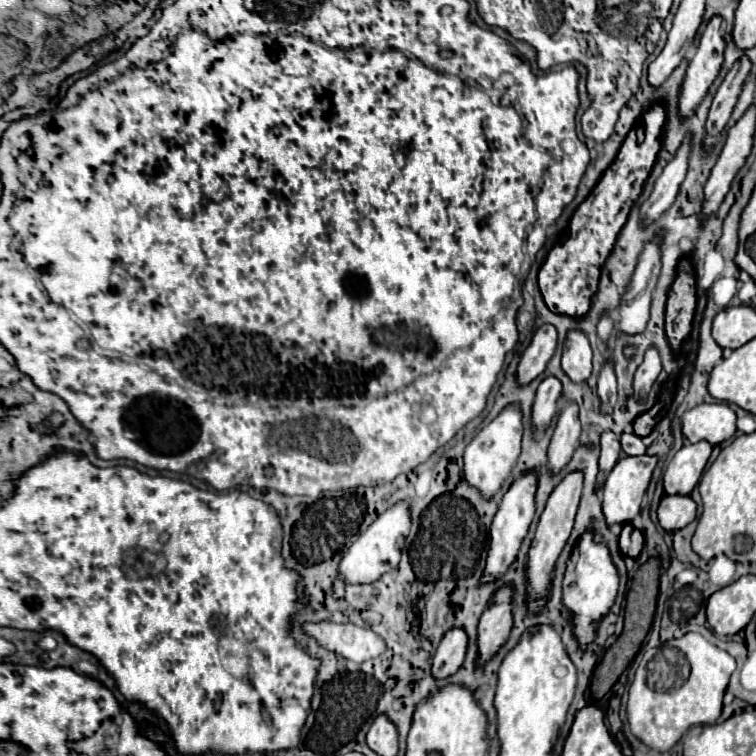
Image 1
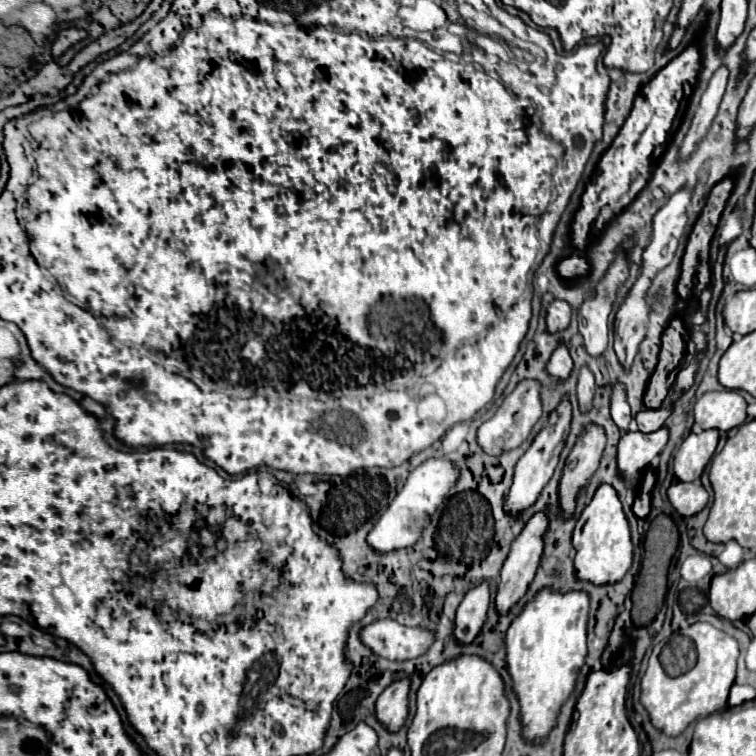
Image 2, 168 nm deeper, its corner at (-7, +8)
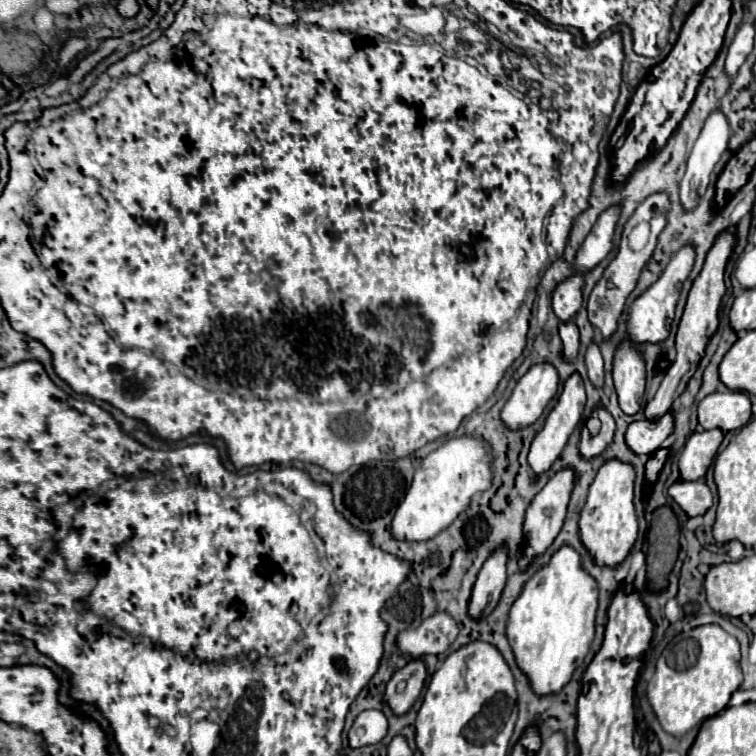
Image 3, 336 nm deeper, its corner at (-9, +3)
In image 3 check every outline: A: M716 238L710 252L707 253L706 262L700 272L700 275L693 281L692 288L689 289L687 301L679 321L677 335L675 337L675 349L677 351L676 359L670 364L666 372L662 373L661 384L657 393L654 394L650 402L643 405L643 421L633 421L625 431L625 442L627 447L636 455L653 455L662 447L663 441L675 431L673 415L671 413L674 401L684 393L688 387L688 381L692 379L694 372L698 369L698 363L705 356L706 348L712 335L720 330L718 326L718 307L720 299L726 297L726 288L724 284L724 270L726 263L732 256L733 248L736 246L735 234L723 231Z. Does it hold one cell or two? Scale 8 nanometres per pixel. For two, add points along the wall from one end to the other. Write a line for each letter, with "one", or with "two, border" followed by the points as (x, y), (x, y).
A: two, border (670, 412), (663, 414), (657, 419), (646, 419)

